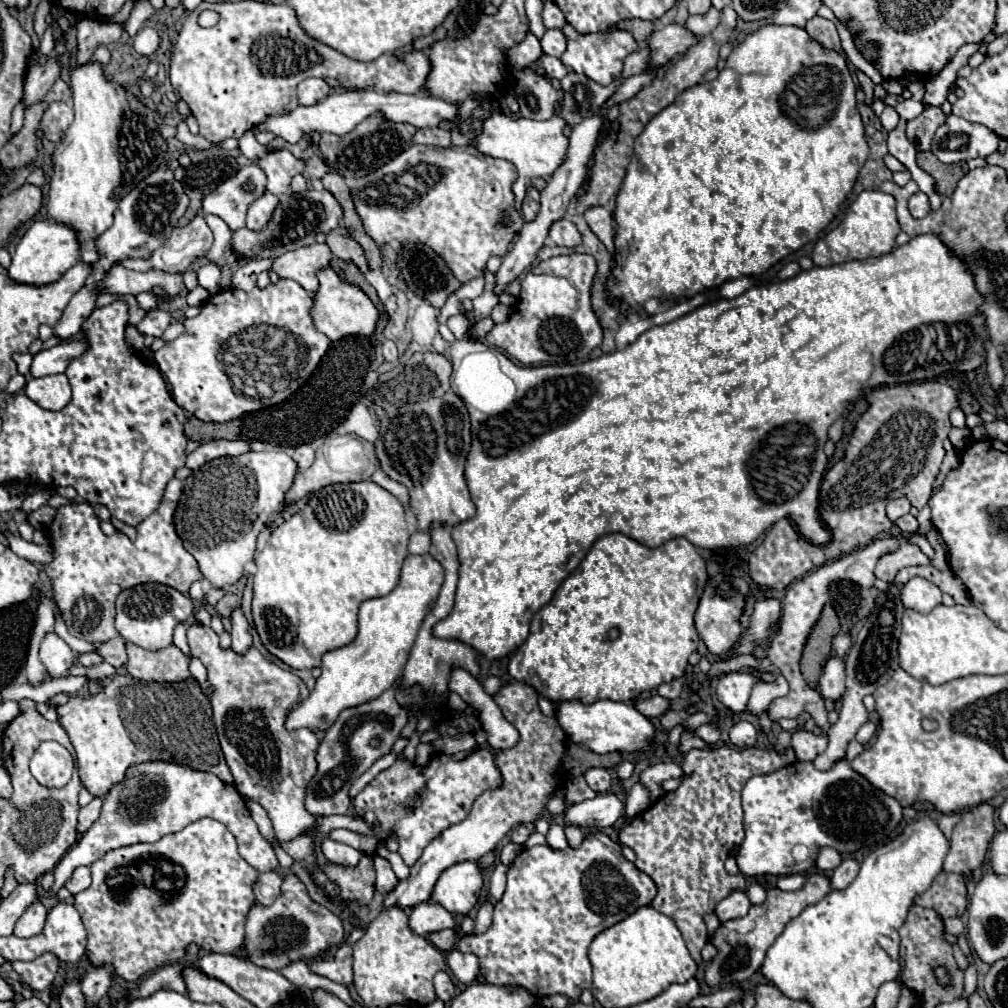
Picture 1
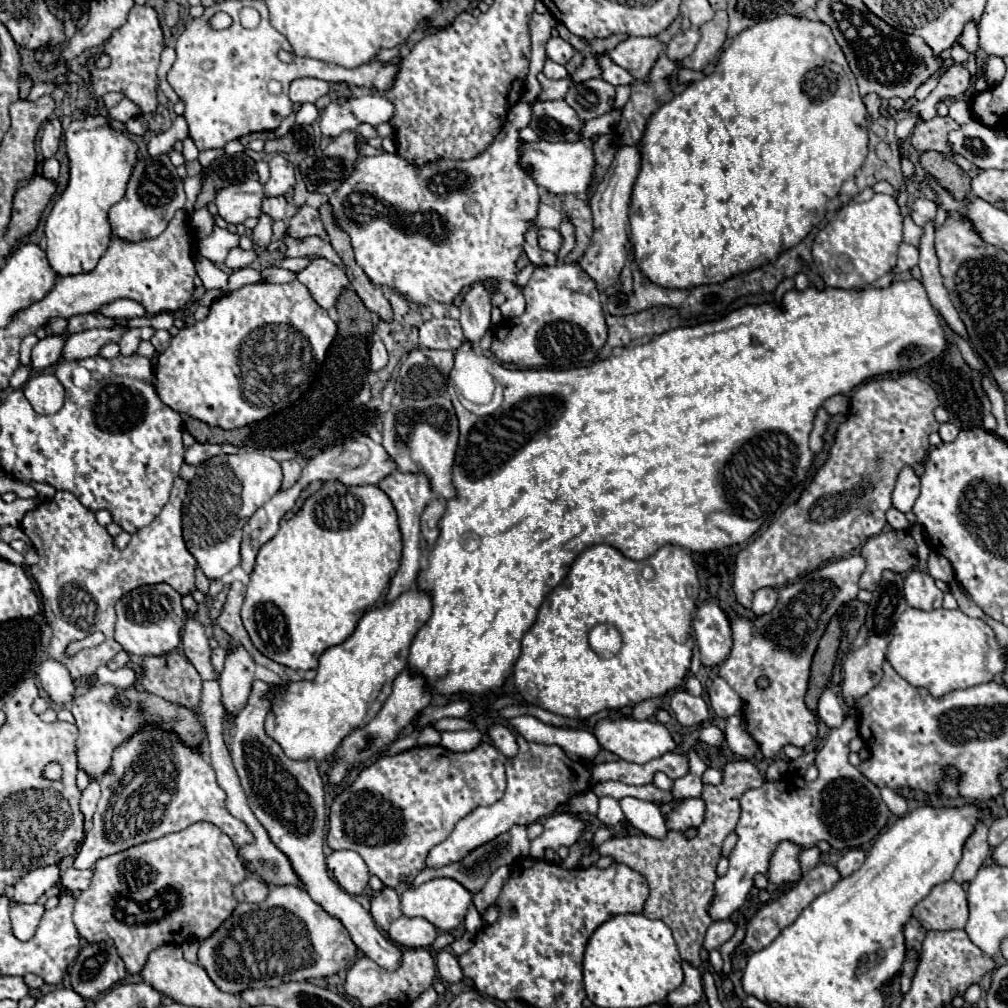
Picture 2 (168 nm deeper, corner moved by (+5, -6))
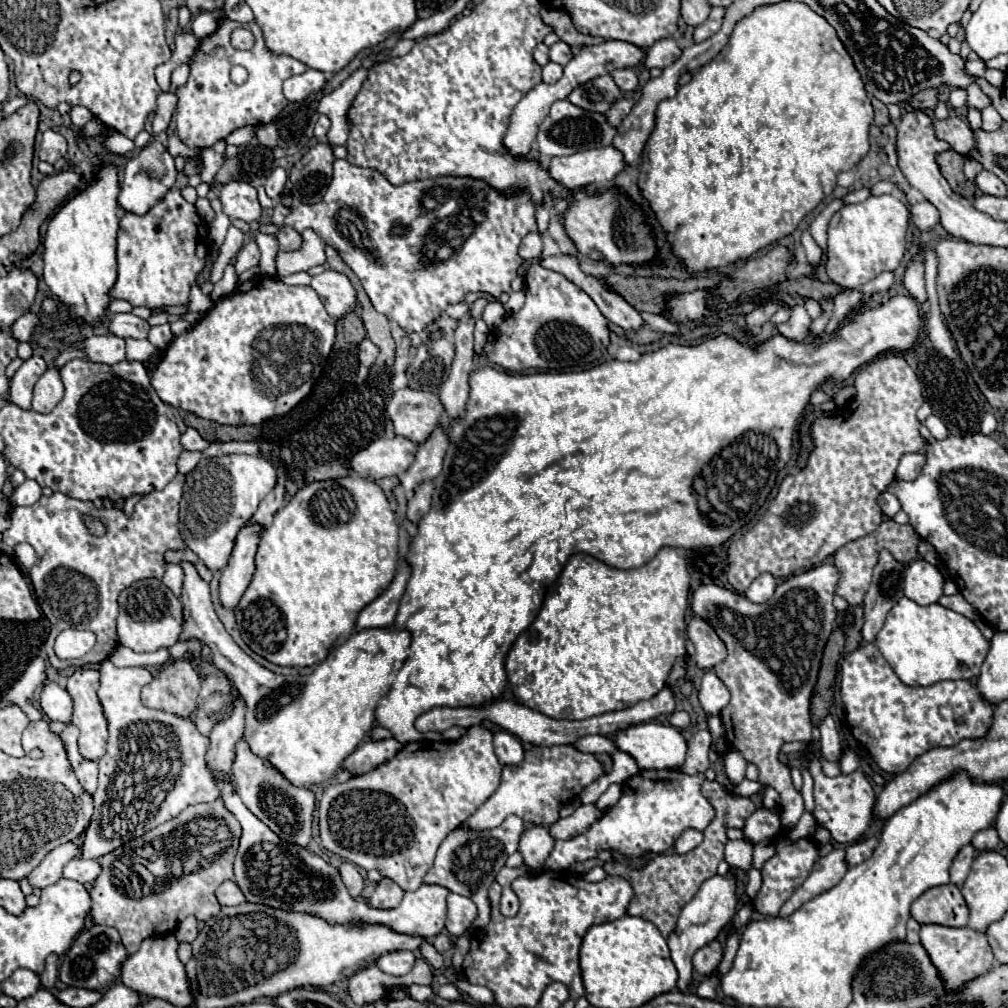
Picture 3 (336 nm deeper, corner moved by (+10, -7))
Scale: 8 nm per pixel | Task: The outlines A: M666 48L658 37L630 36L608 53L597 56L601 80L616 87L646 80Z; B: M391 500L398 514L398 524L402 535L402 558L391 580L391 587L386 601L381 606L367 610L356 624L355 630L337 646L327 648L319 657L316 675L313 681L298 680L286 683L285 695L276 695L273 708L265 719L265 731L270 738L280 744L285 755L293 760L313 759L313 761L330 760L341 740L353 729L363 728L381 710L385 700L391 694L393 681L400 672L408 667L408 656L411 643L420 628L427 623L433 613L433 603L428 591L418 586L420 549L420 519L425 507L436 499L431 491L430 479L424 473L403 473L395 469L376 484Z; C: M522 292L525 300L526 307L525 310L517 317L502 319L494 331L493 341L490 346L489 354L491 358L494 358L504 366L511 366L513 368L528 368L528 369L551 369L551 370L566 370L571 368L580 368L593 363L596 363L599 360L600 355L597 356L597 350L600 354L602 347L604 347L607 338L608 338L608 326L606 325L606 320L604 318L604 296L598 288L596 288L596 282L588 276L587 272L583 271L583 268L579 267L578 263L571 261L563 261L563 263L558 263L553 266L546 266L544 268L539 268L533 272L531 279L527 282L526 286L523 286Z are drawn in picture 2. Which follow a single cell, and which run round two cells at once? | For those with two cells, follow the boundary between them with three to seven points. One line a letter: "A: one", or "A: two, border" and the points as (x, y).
A: two, border (608, 53), (621, 66), (634, 80)
B: two, border (415, 583), (400, 593), (386, 601)
C: one

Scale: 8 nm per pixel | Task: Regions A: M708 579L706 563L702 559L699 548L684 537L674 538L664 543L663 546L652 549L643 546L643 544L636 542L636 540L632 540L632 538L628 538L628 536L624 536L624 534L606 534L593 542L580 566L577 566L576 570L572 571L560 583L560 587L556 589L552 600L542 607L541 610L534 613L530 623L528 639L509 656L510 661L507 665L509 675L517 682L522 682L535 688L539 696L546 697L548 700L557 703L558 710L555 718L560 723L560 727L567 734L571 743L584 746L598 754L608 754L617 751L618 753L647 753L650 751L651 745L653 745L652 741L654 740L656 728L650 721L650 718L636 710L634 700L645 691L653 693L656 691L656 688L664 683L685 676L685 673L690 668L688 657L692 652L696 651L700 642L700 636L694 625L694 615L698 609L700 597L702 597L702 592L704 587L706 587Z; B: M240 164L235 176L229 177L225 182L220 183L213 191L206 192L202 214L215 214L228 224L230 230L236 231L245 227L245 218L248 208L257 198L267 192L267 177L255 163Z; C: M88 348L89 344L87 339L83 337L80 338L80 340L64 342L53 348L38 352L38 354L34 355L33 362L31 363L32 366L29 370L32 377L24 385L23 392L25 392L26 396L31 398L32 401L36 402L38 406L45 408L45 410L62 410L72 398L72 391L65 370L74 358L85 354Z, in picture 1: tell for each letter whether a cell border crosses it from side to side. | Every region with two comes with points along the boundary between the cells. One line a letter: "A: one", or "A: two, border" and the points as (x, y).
A: two, border (556, 702), (577, 699), (583, 703), (591, 703), (603, 698), (633, 702)
B: one
C: two, border (64, 373), (51, 373), (32, 377)

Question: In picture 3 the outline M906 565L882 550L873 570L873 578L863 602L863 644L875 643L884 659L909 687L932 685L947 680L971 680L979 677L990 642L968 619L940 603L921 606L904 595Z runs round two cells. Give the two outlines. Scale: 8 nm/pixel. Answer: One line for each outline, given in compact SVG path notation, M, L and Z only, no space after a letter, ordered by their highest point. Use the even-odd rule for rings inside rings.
M882 550L863 602L863 644L875 641L890 609L904 597L906 565Z
M906 596L890 609L873 643L900 681L909 687L927 687L947 680L974 681L979 677L987 650L990 649L990 642L975 625L975 620L938 602L921 606Z

